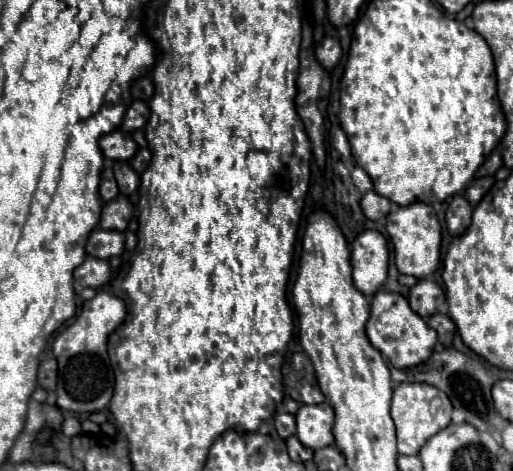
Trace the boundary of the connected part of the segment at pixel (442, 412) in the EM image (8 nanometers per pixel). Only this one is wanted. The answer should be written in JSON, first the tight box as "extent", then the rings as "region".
{"extent":[390,384,452,454],"region":[[[398,384],[398,388],[394,388],[392,394],[390,414],[398,432],[398,452],[418,454],[418,450],[430,436],[434,436],[436,432],[440,432],[440,428],[446,428],[450,424],[452,404],[448,396],[444,396],[444,392],[430,384]]]}

